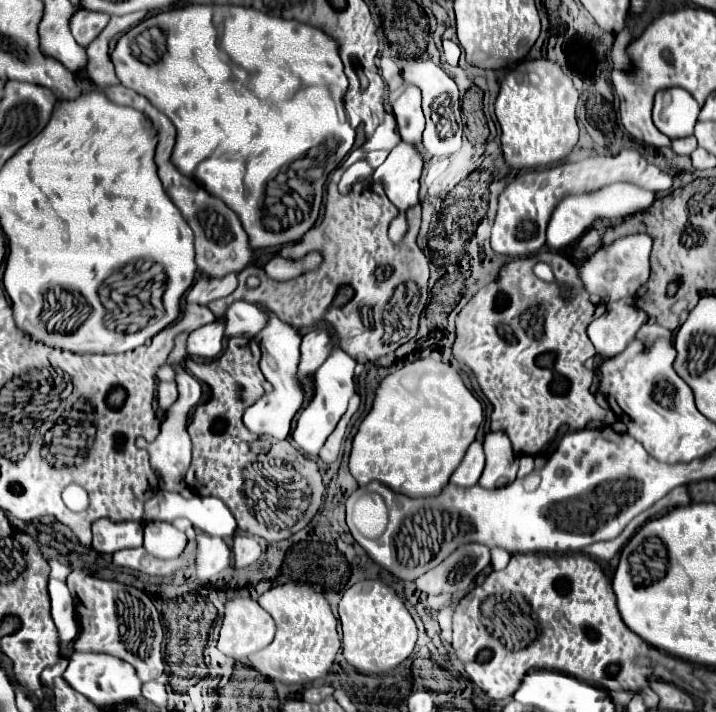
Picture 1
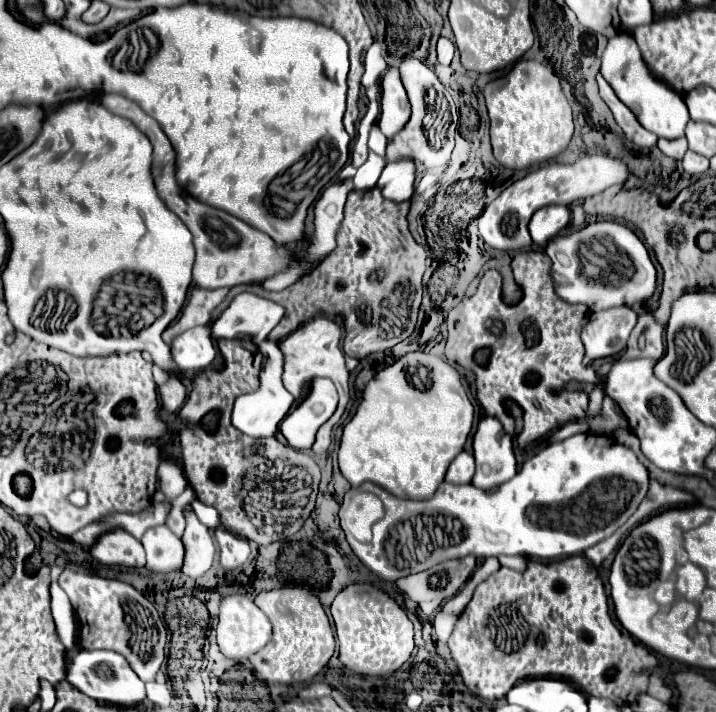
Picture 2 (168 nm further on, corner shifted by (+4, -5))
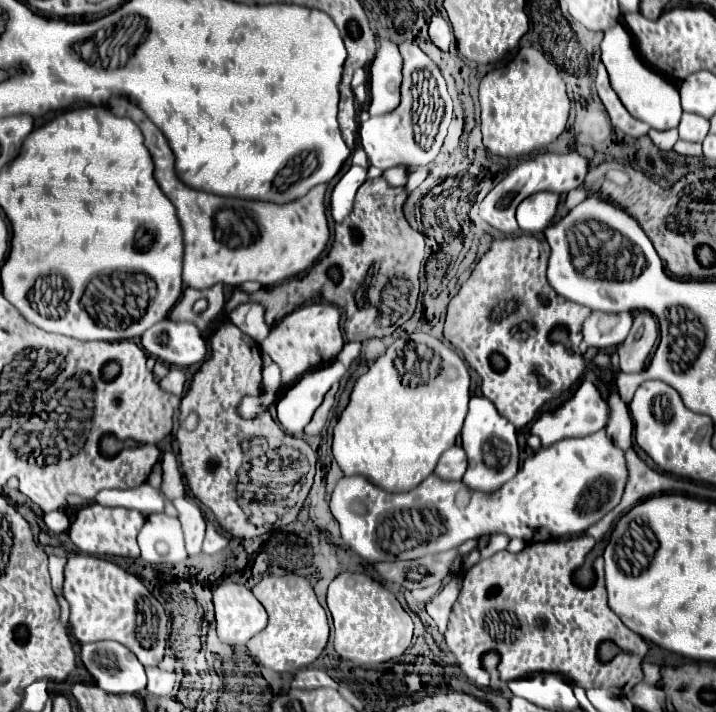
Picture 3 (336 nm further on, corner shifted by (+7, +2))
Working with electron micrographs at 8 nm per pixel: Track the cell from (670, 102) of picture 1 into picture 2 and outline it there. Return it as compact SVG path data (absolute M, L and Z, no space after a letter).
M619 32L615 38L609 38L609 44L603 52L603 60L601 60L601 74L603 78L609 82L609 86L615 90L617 98L629 108L633 110L633 114L637 116L639 124L643 128L647 128L649 132L657 134L659 138L681 138L685 134L685 126L689 122L689 112L685 108L683 96L679 92L675 92L671 86L667 86L665 82L657 80L647 64L641 58L641 52L637 48L637 42L633 40L633 36L629 32Z

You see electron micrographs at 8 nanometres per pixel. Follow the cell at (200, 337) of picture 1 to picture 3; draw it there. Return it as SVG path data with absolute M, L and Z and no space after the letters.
M170 319L160 321L142 335L142 347L170 365L188 367L204 361L206 343L194 323L174 323Z

